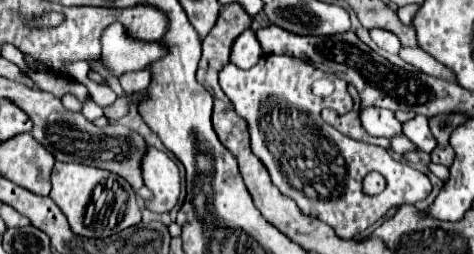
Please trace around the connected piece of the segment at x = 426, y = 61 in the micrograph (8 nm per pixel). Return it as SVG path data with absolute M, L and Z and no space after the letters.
M402 48L400 58L406 60L408 64L416 66L424 74L430 74L430 76L436 76L436 78L442 78L442 80L448 80L448 82L456 82L454 72L450 72L444 64L438 64L430 54L422 52L422 48Z

